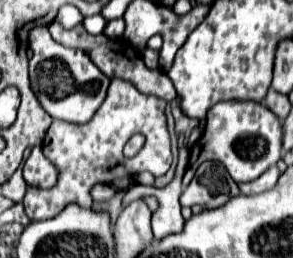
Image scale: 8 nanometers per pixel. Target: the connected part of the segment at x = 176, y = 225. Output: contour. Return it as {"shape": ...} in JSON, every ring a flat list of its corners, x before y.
{"shape":[[182,155,178,169,176,169,176,177,166,187,156,188,141,185,141,192,150,192,150,195,158,197,158,201,160,201,158,211,152,215,152,231,158,241,164,239,166,235,174,235,184,229,186,219,180,213,178,197,182,193,182,175,186,171,186,165,188,165,188,161]]}

